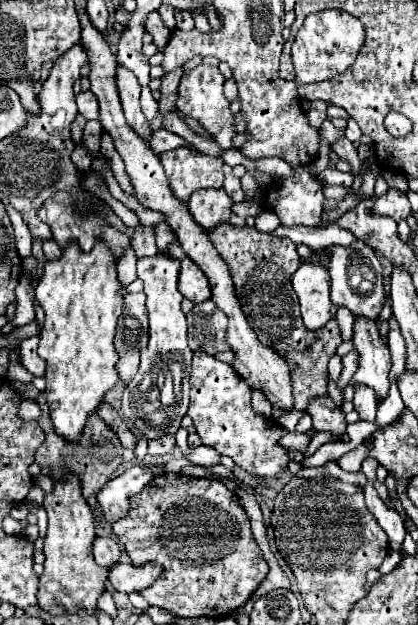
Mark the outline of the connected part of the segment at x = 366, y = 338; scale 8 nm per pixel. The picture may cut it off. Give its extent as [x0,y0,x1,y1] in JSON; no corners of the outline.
[353,318,391,400]

